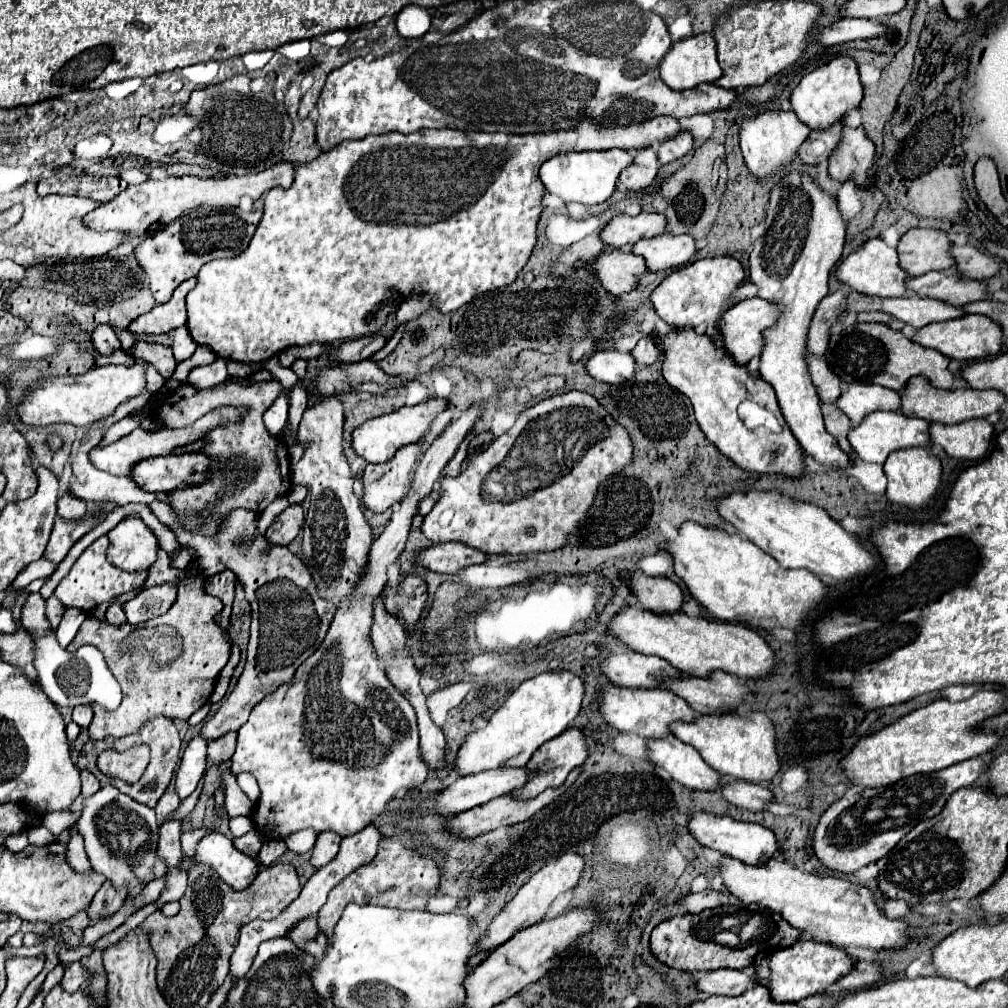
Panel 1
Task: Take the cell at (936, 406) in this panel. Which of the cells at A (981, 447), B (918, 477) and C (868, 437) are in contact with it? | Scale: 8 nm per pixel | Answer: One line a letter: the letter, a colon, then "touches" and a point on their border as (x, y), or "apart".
A: touches (959, 421)
B: apart
C: touches (914, 416)

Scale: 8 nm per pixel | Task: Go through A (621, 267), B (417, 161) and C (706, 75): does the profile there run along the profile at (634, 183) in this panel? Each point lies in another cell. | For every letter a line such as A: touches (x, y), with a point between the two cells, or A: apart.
A: apart
B: touches (642, 148)
C: apart

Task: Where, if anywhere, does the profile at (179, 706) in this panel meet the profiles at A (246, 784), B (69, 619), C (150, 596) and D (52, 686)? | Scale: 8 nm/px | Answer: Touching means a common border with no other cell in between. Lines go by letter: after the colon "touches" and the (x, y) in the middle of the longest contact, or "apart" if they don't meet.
A: apart
B: touches (76, 632)
C: touches (174, 600)
D: touches (102, 655)

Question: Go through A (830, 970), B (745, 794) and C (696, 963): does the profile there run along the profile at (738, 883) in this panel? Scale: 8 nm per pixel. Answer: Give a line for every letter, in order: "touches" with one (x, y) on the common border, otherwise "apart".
A: touches (830, 943)
B: apart
C: touches (787, 921)

